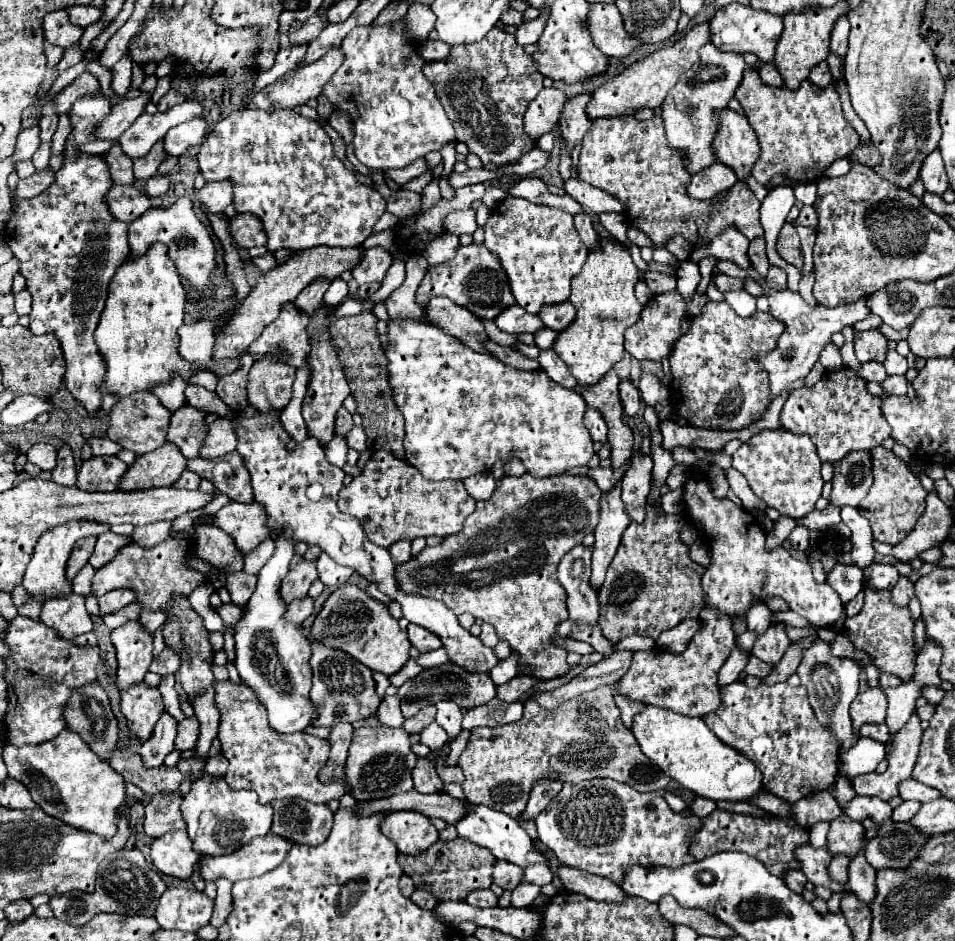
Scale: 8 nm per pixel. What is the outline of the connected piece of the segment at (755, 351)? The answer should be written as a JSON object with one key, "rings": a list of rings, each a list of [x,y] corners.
{"rings":[[[708,302],[702,312],[690,322],[690,330],[682,336],[670,354],[670,406],[672,410],[686,418],[688,424],[710,430],[740,430],[750,426],[764,408],[770,404],[770,388],[768,388],[768,372],[760,366],[760,358],[776,348],[780,334],[784,332],[784,324],[772,318],[768,312],[756,310],[752,316],[738,316],[726,302]]]}

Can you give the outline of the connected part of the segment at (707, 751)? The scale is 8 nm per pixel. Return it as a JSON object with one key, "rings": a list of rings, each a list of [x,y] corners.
{"rings":[[[648,706],[634,718],[632,732],[642,752],[656,766],[660,766],[664,774],[702,798],[750,802],[764,790],[758,766],[750,758],[746,758],[746,754],[740,754],[738,750],[732,750],[732,746],[720,742],[712,734],[712,730],[708,730],[702,718],[680,716],[666,708]]]}

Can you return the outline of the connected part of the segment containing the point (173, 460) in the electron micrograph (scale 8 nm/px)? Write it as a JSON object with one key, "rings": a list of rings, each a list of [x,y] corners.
{"rings":[[[166,442],[148,454],[136,458],[136,462],[124,472],[118,488],[120,490],[142,490],[156,486],[172,486],[180,474],[186,470],[186,458]]]}

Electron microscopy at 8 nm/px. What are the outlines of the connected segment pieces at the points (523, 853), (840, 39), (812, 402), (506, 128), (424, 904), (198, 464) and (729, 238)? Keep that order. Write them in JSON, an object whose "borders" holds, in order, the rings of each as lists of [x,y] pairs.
{"borders":[[[[460,800],[460,804],[464,806],[464,816],[454,824],[458,838],[470,840],[478,846],[484,846],[498,860],[506,860],[506,862],[512,862],[516,866],[528,866],[528,864],[544,862],[544,858],[532,850],[532,838],[520,828],[518,820],[508,818],[508,814],[504,814],[500,810],[492,810],[488,806],[476,806],[476,804],[466,802],[466,800]]],[[[840,16],[832,28],[832,42],[830,50],[838,56],[844,56],[848,50],[848,34],[850,34],[850,22],[846,16]]],[[[846,366],[840,370],[828,370],[828,376],[812,388],[804,386],[792,390],[782,406],[780,424],[794,434],[808,434],[822,462],[838,462],[850,450],[876,448],[890,436],[892,428],[880,414],[882,398],[870,394],[866,384],[864,378],[856,376],[856,372]]],[[[492,28],[492,32],[486,34],[486,38],[480,42],[474,42],[468,46],[452,46],[450,56],[446,60],[426,62],[424,76],[436,88],[436,94],[448,118],[454,124],[456,140],[464,142],[470,148],[470,152],[476,154],[484,164],[508,166],[508,162],[516,162],[516,158],[522,158],[524,152],[536,148],[538,142],[532,142],[532,138],[528,138],[522,124],[524,124],[524,112],[528,104],[542,90],[544,76],[536,70],[532,56],[524,52],[524,48],[516,42],[514,34],[500,28]]],[[[416,890],[410,900],[412,900],[414,904],[418,904],[420,908],[424,908],[424,910],[432,910],[432,908],[438,904],[438,900],[436,900],[430,892],[426,892],[426,890]]],[[[196,458],[196,460],[188,460],[188,470],[196,472],[200,478],[206,478],[206,480],[208,480],[210,468],[206,466],[206,462],[210,462],[210,460],[202,460],[202,458]]],[[[726,228],[718,238],[712,240],[710,246],[702,248],[702,256],[716,256],[720,260],[730,260],[736,266],[750,270],[752,264],[748,262],[748,238],[744,238],[736,228]]]]}

